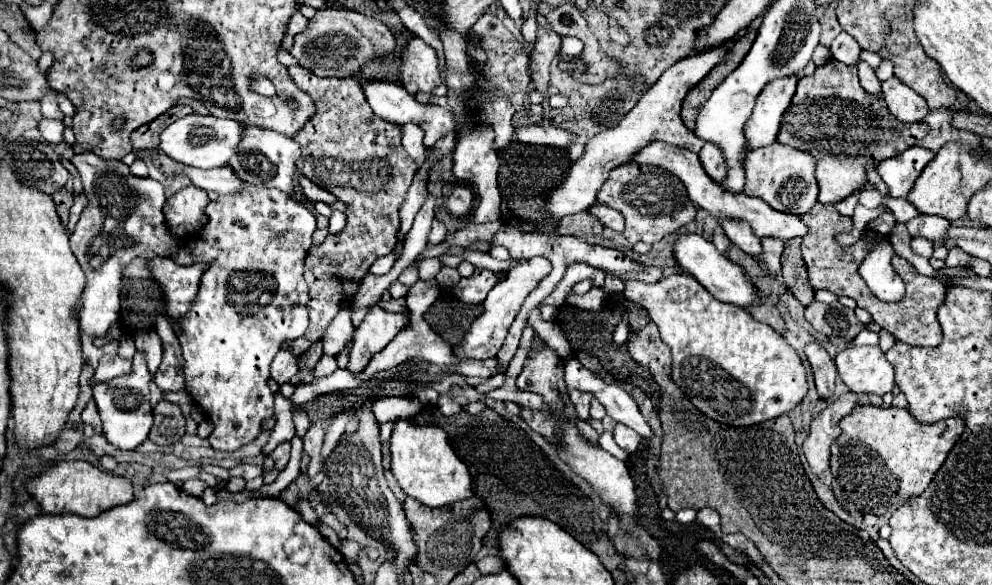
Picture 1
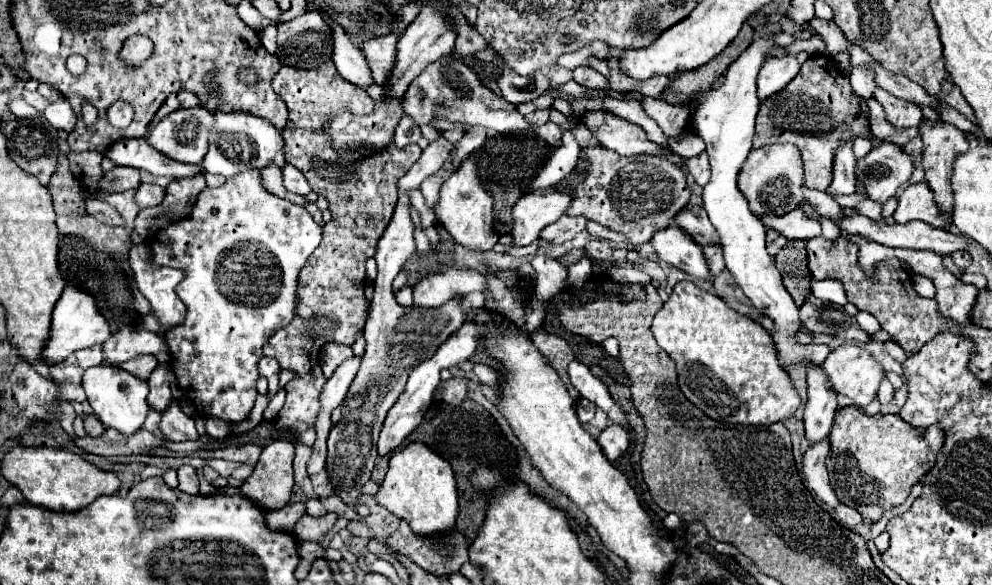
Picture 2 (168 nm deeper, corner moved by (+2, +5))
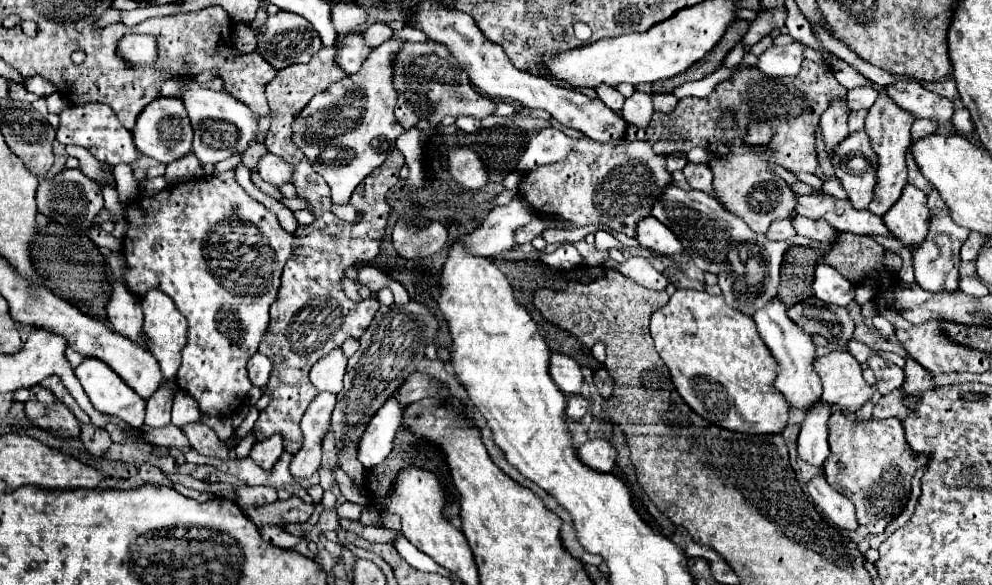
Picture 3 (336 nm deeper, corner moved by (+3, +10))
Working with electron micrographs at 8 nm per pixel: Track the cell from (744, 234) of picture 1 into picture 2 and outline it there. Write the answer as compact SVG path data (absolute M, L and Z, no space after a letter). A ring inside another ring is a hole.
M756 34L748 50L740 54L736 62L730 64L724 86L708 92L696 102L692 110L692 126L694 126L694 132L706 142L706 154L712 166L712 178L704 186L704 210L708 212L710 222L720 234L726 268L734 274L736 284L750 298L752 306L762 316L768 316L774 322L772 342L778 354L778 364L782 366L782 370L790 372L794 366L800 366L800 364L816 364L816 366L822 364L830 350L826 344L804 346L796 340L796 334L802 328L798 308L794 300L790 298L790 294L786 292L786 288L782 286L782 278L774 266L774 258L766 252L766 246L764 246L766 228L762 226L762 222L758 222L758 218L754 218L744 194L736 186L738 170L752 148L754 118L760 106L760 100L756 94L756 76L760 72L762 62L768 58L774 46L776 44L772 36L760 38Z

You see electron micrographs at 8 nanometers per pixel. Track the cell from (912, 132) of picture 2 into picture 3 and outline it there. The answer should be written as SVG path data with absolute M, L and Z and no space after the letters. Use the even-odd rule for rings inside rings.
M927 119L915 120L911 127L912 139L919 139L925 137L936 130L937 126Z

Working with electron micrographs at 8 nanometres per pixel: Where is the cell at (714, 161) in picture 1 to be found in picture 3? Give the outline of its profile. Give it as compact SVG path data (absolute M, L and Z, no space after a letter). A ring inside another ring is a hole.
M687 163L685 169L685 179L693 189L701 189L707 193L713 193L713 173L709 165L703 163Z

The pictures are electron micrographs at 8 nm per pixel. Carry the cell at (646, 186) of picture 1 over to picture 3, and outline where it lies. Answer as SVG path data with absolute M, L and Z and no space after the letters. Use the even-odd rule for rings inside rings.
M583 137L565 161L529 171L521 185L521 195L539 209L539 215L559 215L579 227L601 223L635 237L637 223L651 215L651 207L671 183L667 155L657 155L649 143L633 141L613 147Z

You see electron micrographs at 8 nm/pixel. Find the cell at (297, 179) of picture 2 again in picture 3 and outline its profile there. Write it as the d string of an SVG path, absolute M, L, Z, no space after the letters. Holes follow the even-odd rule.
M265 153L261 163L259 163L259 175L263 181L281 187L285 183L293 181L293 165L285 163L281 157L273 153Z

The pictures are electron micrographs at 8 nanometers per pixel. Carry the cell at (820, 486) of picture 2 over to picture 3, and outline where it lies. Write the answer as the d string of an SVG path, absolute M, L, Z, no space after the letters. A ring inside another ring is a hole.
M819 471L807 483L807 491L829 521L833 521L835 525L839 525L843 529L857 529L859 527L859 523L855 519L853 503L827 483L823 471Z

